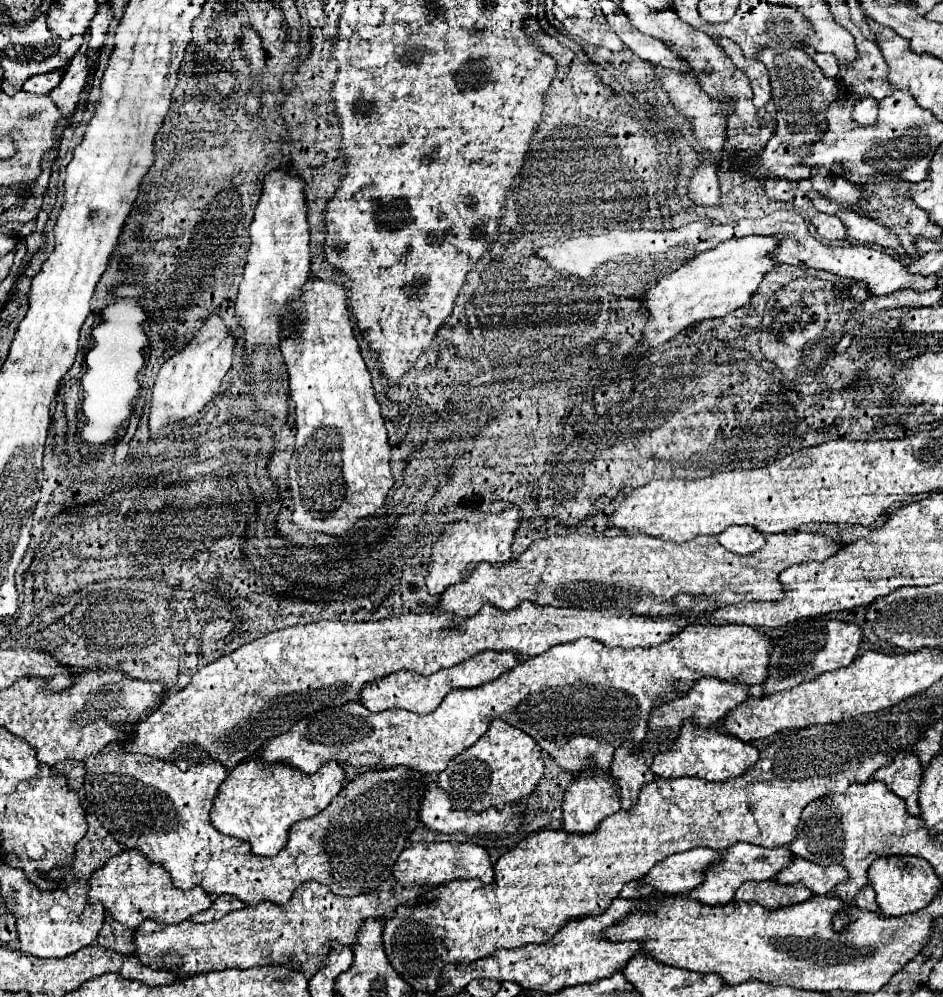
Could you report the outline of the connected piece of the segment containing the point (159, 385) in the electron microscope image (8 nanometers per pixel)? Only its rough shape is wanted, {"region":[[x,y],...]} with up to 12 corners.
{"region":[[218,313],[158,371],[150,433],[218,393],[236,339]]}

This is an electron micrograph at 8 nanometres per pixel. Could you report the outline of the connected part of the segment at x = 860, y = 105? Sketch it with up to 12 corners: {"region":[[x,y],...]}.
{"region":[[864,97],[852,115],[860,125],[876,123],[878,101]]}

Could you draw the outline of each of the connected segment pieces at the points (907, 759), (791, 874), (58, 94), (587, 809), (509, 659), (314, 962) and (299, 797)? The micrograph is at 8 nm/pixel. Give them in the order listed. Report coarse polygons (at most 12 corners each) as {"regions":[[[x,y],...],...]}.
{"regions":[[[900,751],[872,777],[906,801],[920,815],[920,759]],[[800,857],[776,875],[782,885],[802,883],[828,895],[846,883],[840,865],[822,867]],[[88,35],[50,93],[62,115],[76,111],[88,83]],[[580,773],[564,795],[568,833],[596,831],[620,811],[612,775]],[[482,651],[434,675],[396,671],[366,683],[360,703],[432,713],[452,689],[480,687],[518,665]],[[306,881],[204,925],[146,919],[150,969],[284,965],[310,977],[330,941],[352,945],[368,917],[422,891],[338,897]],[[256,757],[218,787],[220,833],[276,855],[296,821],[324,811],[346,773],[308,775]]]}

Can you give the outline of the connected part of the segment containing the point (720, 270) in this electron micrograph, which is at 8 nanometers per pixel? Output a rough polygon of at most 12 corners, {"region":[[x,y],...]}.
{"region":[[776,237],[696,255],[648,289],[640,351],[724,317],[776,269]]}

